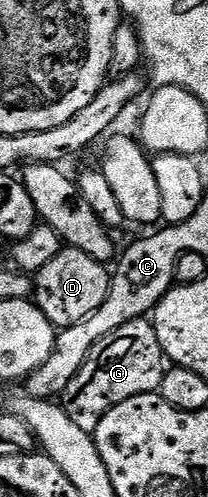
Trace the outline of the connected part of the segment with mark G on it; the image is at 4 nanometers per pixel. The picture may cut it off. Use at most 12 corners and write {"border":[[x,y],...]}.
{"border":[[151,319],[92,347],[62,406],[95,433],[114,406],[159,392],[166,357]]}

